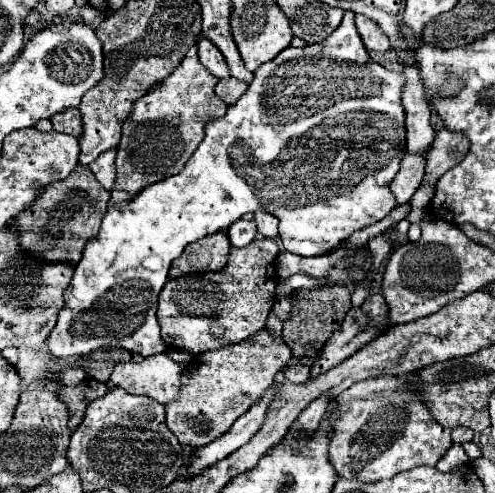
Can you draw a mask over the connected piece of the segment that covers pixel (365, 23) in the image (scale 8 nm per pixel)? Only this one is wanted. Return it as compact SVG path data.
M355 15L355 27L357 27L357 33L361 35L365 47L371 51L385 51L389 49L389 43L387 43L387 35L381 31L381 27L377 27L375 21L371 21L369 17L365 15Z

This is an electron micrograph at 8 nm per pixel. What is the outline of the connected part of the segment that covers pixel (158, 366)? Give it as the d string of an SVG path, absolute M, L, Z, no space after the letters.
M165 353L143 359L141 363L117 363L111 383L133 395L145 395L161 405L179 397L181 373L179 365Z

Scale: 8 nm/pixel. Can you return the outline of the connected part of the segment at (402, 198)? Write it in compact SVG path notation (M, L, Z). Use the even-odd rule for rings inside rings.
M405 155L401 161L401 169L391 181L389 189L395 195L399 205L409 203L413 193L417 191L421 179L423 179L423 169L425 169L425 157L423 155Z

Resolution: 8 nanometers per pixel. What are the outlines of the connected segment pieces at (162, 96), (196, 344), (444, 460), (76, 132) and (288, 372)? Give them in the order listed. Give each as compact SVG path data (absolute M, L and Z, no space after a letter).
M197 43L189 49L177 71L133 103L131 115L123 123L121 143L117 147L117 179L109 205L121 205L133 199L141 189L165 177L179 173L203 139L203 129L211 119L223 117L227 105L215 95L217 79L197 59Z
M255 239L247 247L233 247L227 265L221 271L169 279L159 295L157 309L165 345L169 349L185 349L191 355L201 355L225 345L235 345L263 329L265 319L275 303L275 285L279 279L273 261L277 253L279 251L273 241Z
M453 443L449 449L447 449L447 453L437 461L437 469L441 469L441 471L449 471L449 469L453 469L455 465L461 465L461 463L467 463L467 453L463 451L463 447L461 445L457 445L457 443Z
M69 109L69 111L61 111L57 115L53 115L51 119L53 129L59 133L67 133L73 137L81 135L81 115L79 109Z
M291 365L283 369L283 377L291 383L305 383L309 379L309 367L307 365Z

